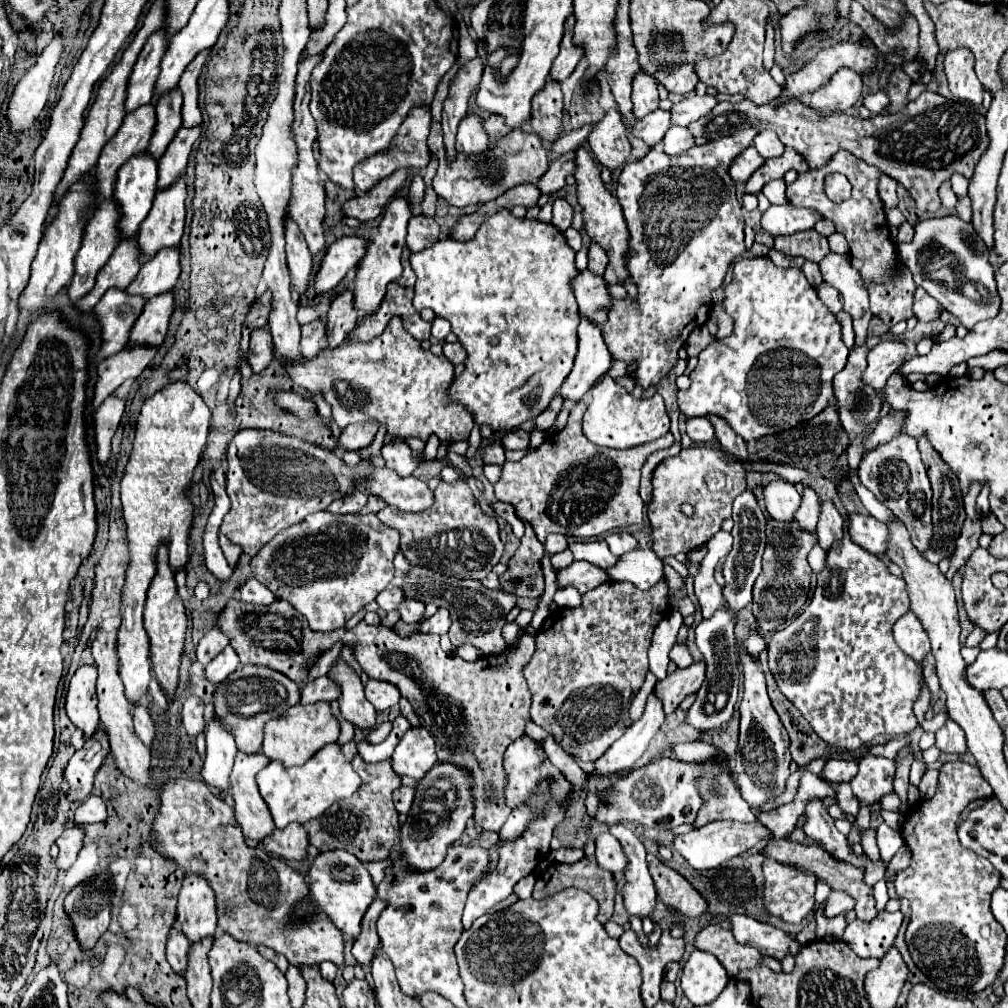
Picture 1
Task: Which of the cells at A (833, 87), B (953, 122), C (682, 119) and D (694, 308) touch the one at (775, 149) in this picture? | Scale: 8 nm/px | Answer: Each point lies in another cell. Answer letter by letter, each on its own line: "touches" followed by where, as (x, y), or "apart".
A: apart
B: touches (776, 135)
C: apart
D: touches (754, 137)

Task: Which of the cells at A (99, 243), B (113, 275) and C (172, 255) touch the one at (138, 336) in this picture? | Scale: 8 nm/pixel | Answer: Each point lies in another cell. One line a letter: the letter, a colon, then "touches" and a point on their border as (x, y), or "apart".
A: apart
B: apart
C: touches (159, 295)

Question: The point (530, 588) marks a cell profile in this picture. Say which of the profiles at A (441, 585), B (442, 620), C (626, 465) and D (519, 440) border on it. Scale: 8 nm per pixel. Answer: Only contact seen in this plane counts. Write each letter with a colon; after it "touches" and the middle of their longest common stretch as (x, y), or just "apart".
A: touches (511, 592)
B: apart
C: touches (533, 532)
D: apart

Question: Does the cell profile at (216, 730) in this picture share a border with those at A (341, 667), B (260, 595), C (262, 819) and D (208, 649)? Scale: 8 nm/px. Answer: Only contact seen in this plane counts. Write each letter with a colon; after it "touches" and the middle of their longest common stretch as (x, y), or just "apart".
A: apart
B: apart
C: touches (231, 770)
D: apart

